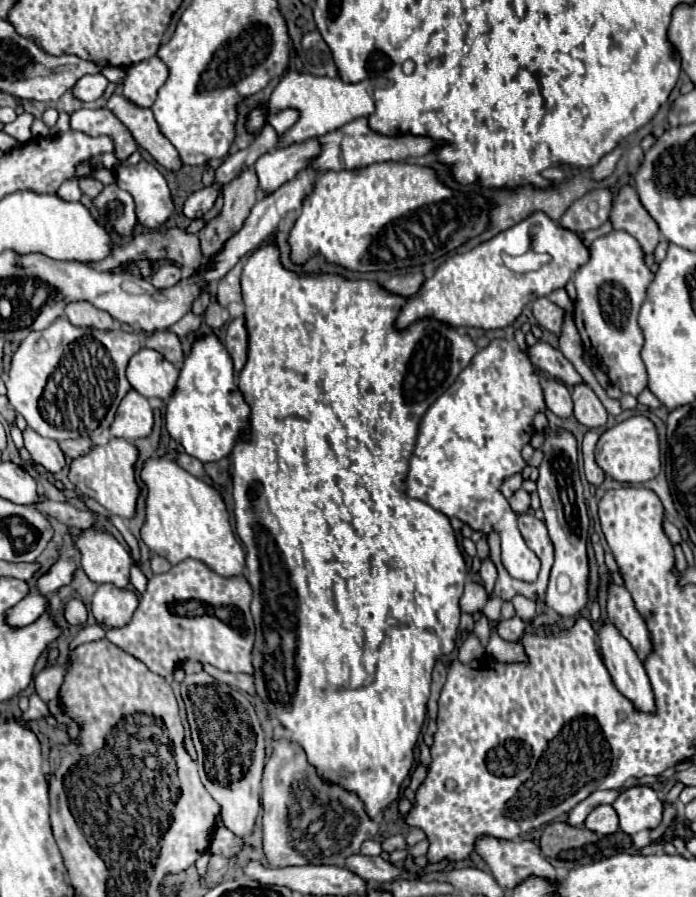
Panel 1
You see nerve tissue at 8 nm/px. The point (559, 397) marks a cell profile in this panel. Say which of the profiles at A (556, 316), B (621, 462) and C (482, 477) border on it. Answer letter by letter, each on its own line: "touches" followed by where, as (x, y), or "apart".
A: apart
B: apart
C: touches (542, 393)

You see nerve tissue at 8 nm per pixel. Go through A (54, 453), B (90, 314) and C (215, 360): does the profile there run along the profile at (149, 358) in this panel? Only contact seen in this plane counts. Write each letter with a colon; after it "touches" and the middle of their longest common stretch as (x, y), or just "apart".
A: apart
B: apart
C: touches (175, 385)

